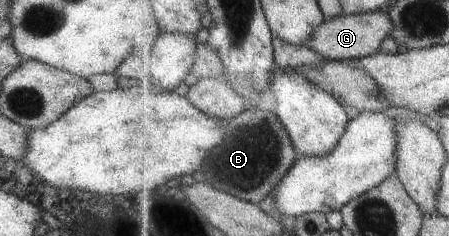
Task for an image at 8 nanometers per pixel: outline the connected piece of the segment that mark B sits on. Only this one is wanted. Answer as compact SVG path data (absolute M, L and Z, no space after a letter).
M248 109L226 123L225 138L205 159L206 179L220 191L258 204L270 196L289 173L299 155L289 131L274 110Z

